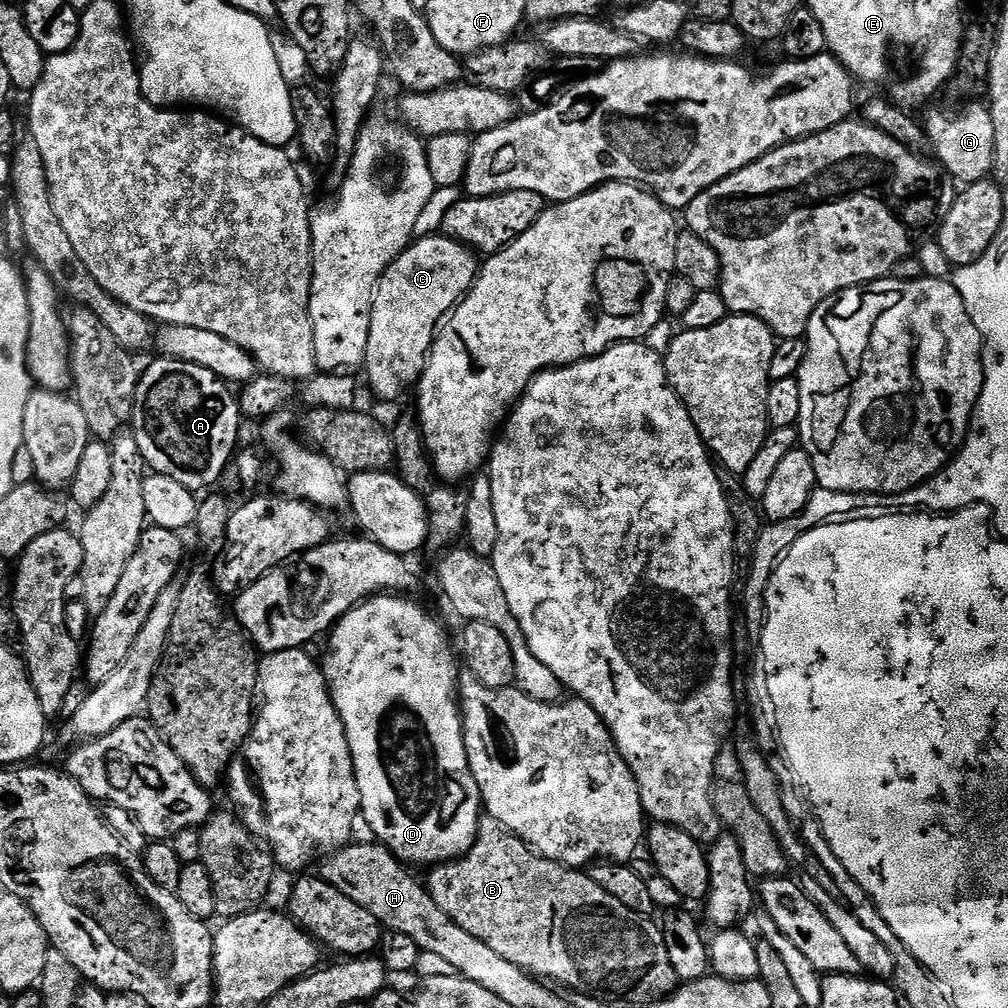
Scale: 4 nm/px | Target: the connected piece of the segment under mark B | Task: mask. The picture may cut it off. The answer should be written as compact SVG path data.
M492 816L481 819L474 846L465 856L437 864L429 872L432 873L426 879L428 893L455 924L462 926L466 934L474 934L474 938L486 942L494 954L502 954L506 962L514 962L514 966L536 978L569 984L572 992L589 992L605 1000L625 1000L644 1006L672 995L678 987L674 966L670 966L666 954L666 942L655 919L648 920L652 918L645 913L622 906L618 898L606 894L598 882L591 880L587 871L566 868L537 856L524 840L507 832Z

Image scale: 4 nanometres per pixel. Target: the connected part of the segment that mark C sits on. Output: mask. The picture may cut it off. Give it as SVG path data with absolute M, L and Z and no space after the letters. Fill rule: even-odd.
M435 235L409 244L376 286L362 372L377 401L396 400L407 388L415 389L442 321L476 281L478 260L472 249L449 236Z

